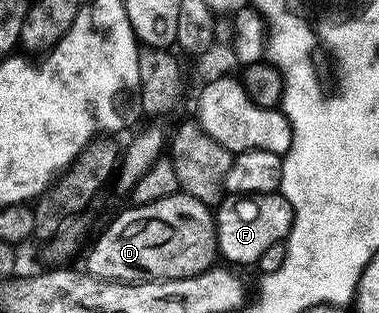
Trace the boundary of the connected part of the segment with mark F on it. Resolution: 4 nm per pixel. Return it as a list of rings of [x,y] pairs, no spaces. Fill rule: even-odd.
[[[281,192],[242,195],[237,200],[223,200],[216,209],[218,251],[221,260],[226,260],[223,262],[234,267],[253,266],[260,259],[260,255],[264,255],[268,247],[272,247],[272,243],[280,243],[290,236],[290,224],[293,221],[294,213]]]

